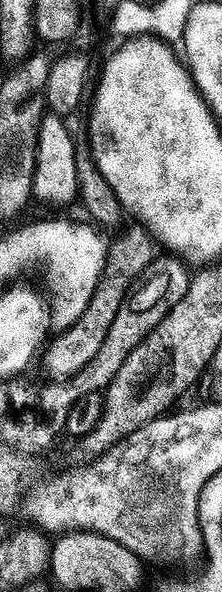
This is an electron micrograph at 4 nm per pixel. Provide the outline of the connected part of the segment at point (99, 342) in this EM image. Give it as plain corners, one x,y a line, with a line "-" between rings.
140,223
134,224
128,233
109,246
108,259
102,280
95,291
86,312
71,326
65,328
47,349
44,355
44,369
53,382
67,382
77,375
102,349
107,337
112,334
112,325
128,297
131,289
147,274
158,257
155,238

